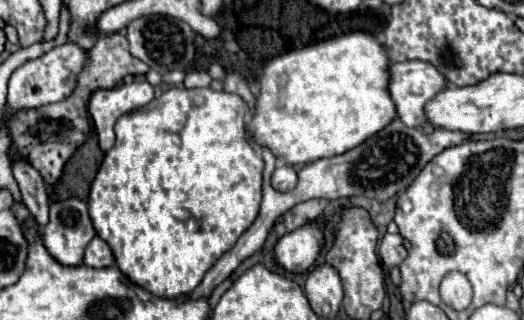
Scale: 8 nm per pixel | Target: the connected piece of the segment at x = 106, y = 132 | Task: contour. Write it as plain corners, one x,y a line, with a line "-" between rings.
133,82
133,84
115,86
111,90
97,90
97,92
93,92
93,96
89,100
89,114
91,114
91,120
95,124
95,132
97,132
97,138
99,138
99,146
101,146
103,152
107,152
109,148
113,148
113,144
115,144
113,126
115,126
117,118
121,114
125,114
125,112
143,108
151,100
153,100
153,86
149,82

